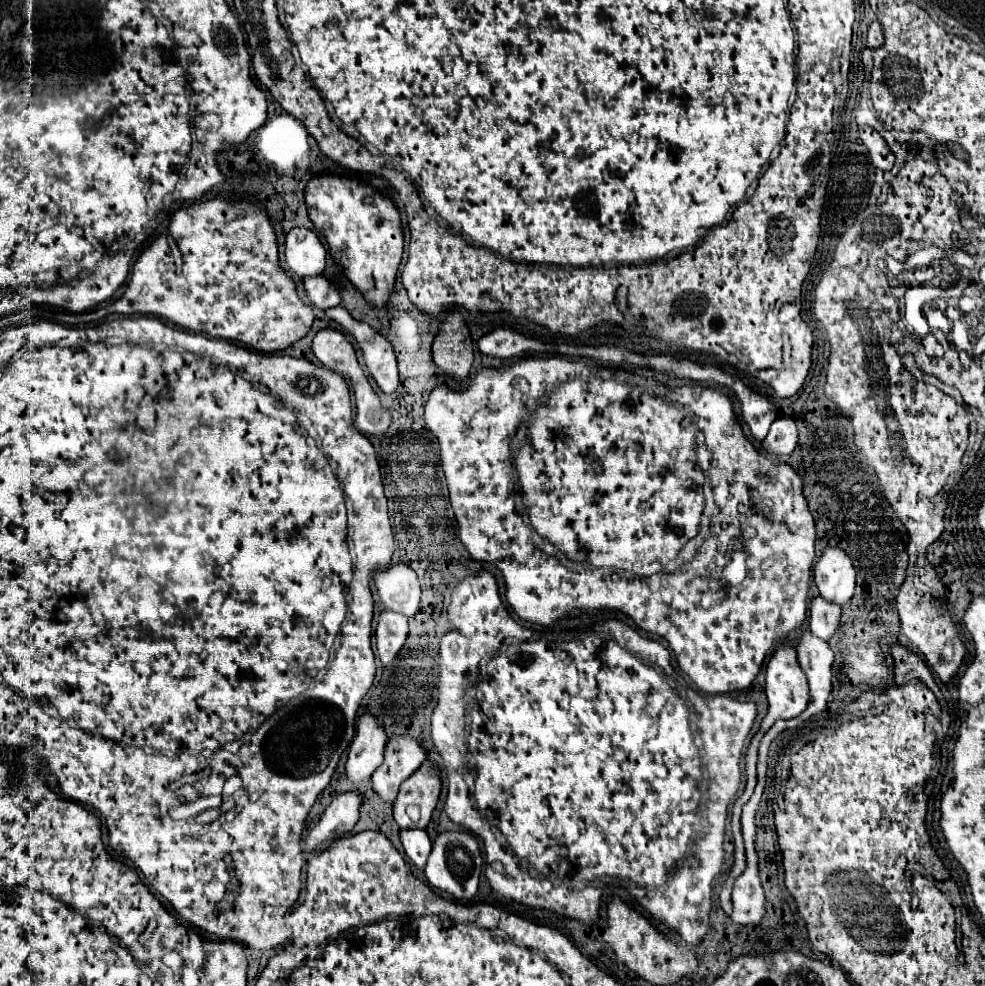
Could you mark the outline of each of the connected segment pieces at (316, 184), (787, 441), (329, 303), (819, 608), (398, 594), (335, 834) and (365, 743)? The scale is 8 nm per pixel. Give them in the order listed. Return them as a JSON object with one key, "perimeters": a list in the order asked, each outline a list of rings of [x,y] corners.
{"perimeters":[[[[338,174],[312,176],[304,196],[310,220],[326,238],[330,254],[342,266],[346,278],[372,306],[384,306],[394,290],[404,244],[402,222],[396,204],[376,192],[370,184]]],[[[782,416],[772,422],[768,436],[762,440],[762,448],[772,456],[788,456],[798,442],[798,430],[790,416]]],[[[324,274],[304,278],[304,288],[306,288],[308,300],[310,300],[316,308],[320,308],[320,310],[332,308],[332,306],[336,306],[336,304],[342,302],[338,288],[336,288]]],[[[814,596],[810,602],[810,632],[818,638],[830,640],[840,622],[840,606],[824,600],[822,596]]],[[[398,562],[388,566],[388,570],[378,570],[374,574],[374,584],[384,608],[414,616],[420,604],[420,582],[408,564]]],[[[350,790],[336,796],[322,814],[316,828],[312,828],[312,832],[308,834],[304,842],[306,852],[314,850],[322,842],[336,840],[346,832],[350,832],[360,818],[360,804],[362,804],[360,790]]],[[[362,714],[358,718],[356,736],[350,744],[346,762],[346,776],[350,778],[354,788],[360,788],[366,780],[370,780],[372,772],[380,766],[386,740],[388,738],[384,726],[372,714]]]]}

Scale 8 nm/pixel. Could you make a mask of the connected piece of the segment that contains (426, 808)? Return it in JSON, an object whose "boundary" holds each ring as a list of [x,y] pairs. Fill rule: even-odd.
{"boundary":[[[424,760],[422,766],[402,782],[400,792],[396,796],[394,802],[394,820],[398,822],[400,828],[426,828],[426,824],[430,822],[430,816],[436,808],[436,802],[440,798],[442,792],[442,778],[440,778],[440,768],[430,762]],[[408,804],[418,804],[422,810],[422,816],[418,820],[418,824],[414,824],[408,814],[406,814],[406,806]]]}

